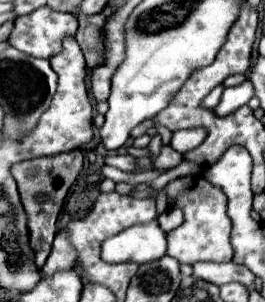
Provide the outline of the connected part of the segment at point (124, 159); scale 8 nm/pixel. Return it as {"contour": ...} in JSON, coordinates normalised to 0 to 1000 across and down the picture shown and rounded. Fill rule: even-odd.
{"contour":[[[408,510],[400,523],[392,523],[392,536],[408,543],[408,550],[430,550],[430,556],[445,556],[445,563],[468,563],[468,570],[498,570],[506,556],[513,556],[513,536],[506,536],[506,523],[491,517],[491,510]]]}

